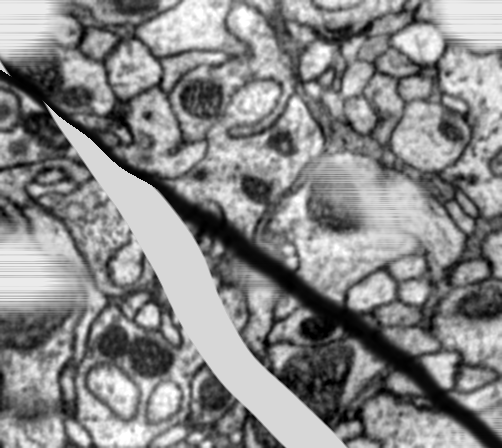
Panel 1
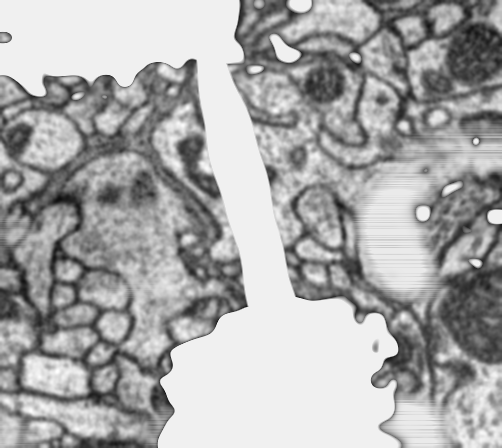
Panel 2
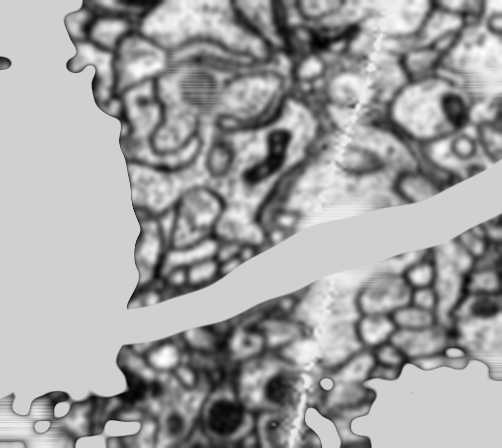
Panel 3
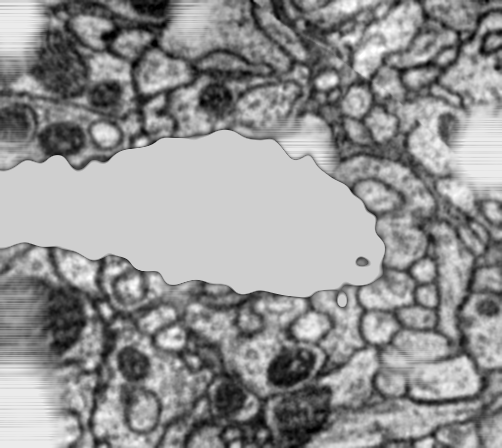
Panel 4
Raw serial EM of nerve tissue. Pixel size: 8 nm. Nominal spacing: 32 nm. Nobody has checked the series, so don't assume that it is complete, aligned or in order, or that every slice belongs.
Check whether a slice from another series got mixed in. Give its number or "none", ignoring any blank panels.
none

